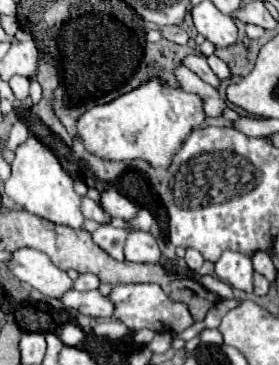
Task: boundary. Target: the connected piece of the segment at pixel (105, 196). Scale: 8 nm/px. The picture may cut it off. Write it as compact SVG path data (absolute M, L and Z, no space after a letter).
M106 189L100 193L100 207L110 217L120 217L120 219L132 219L138 211L138 207L124 195L120 195L116 189Z

